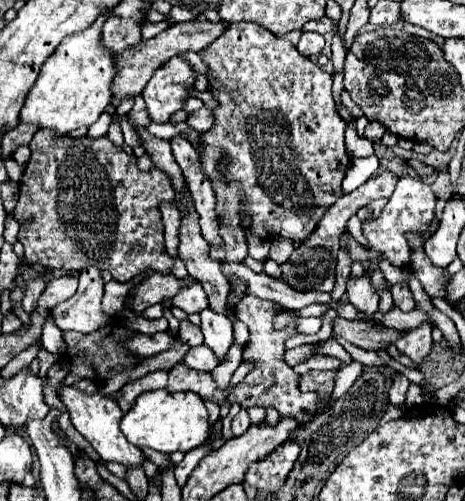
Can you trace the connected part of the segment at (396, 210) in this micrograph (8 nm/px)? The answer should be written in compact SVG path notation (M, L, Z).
M401 177L395 193L389 197L387 205L383 207L381 215L373 221L363 223L363 235L369 241L367 247L359 245L357 239L353 239L349 235L349 231L345 231L341 235L341 249L345 249L345 253L351 257L351 261L359 261L365 269L365 273L371 277L371 285L375 287L375 291L381 295L387 289L387 281L385 275L379 267L381 259L387 259L391 265L399 267L399 265L407 265L411 261L411 245L407 239L407 233L417 233L419 237L427 237L429 229L431 229L431 221L435 217L435 195L431 191L431 187L427 183L423 183L421 179L411 179L411 177Z

